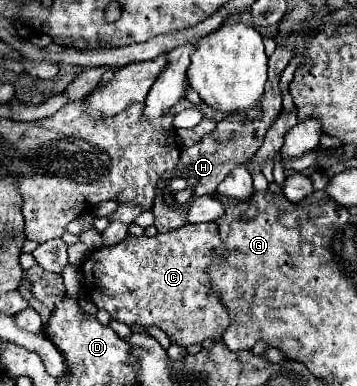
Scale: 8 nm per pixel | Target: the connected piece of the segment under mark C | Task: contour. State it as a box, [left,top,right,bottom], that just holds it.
[81,222,229,346]

